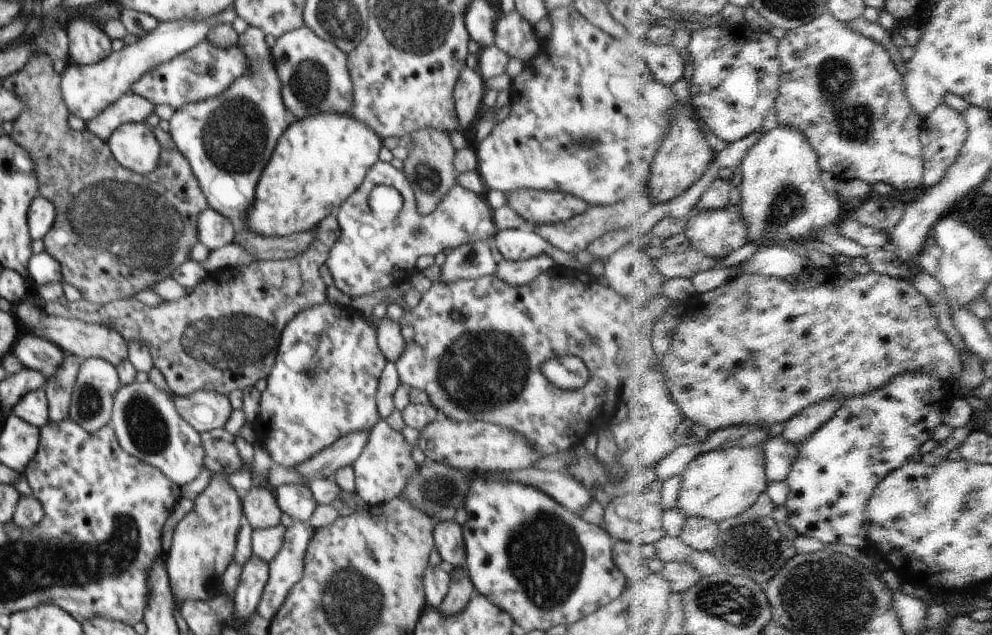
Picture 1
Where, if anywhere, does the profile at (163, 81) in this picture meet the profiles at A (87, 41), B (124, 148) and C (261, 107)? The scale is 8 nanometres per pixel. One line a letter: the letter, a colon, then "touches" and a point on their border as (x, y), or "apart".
A: apart
B: apart
C: touches (226, 87)

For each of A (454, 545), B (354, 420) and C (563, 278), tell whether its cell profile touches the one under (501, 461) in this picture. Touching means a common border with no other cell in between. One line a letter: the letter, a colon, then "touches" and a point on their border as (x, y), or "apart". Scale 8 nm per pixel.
A: apart
B: apart
C: touches (499, 425)

